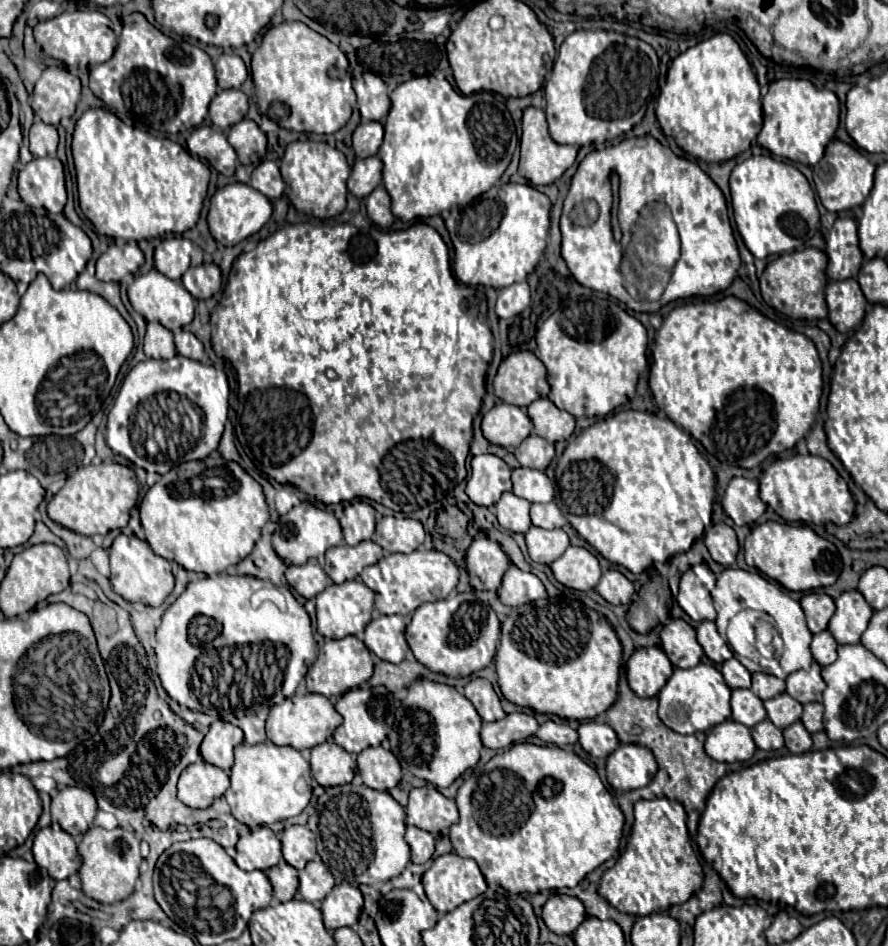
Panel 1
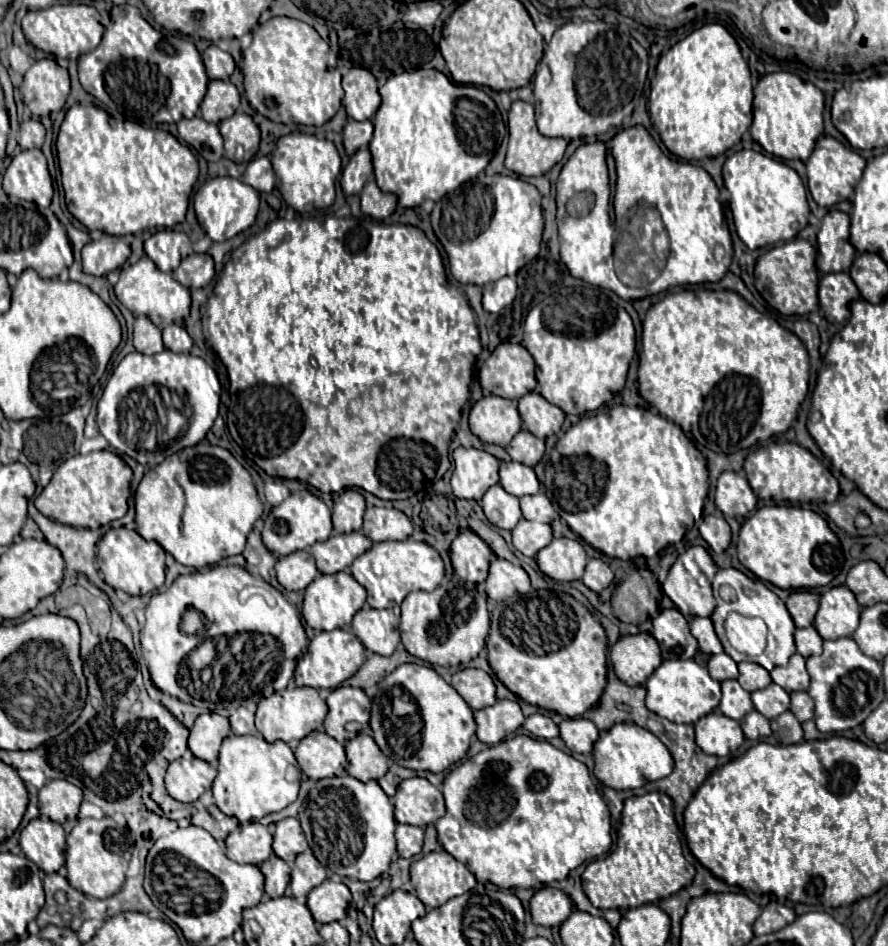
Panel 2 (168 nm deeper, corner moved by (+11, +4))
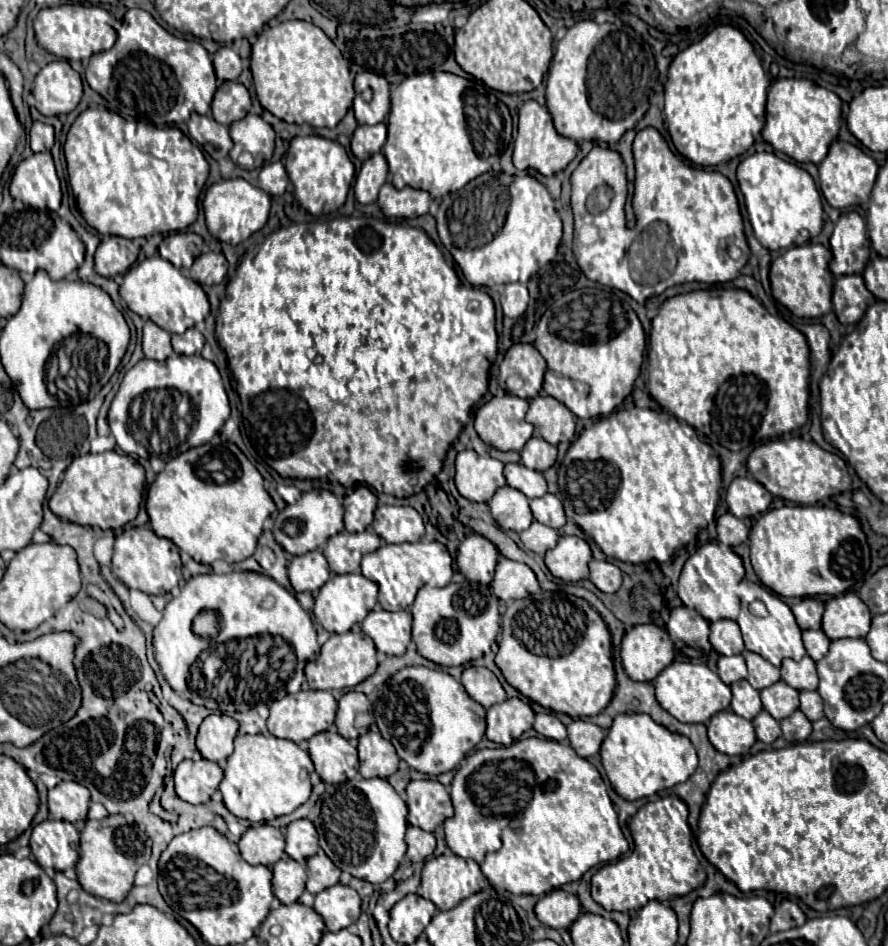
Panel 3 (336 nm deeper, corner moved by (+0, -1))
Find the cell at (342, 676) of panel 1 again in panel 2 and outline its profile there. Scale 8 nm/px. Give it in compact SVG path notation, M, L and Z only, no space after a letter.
M332 630L332 632L318 632L308 646L308 652L304 654L304 658L298 662L294 678L298 686L310 686L310 688L326 688L326 690L334 690L338 688L342 682L346 682L348 678L352 678L352 674L356 674L356 670L364 664L366 652L362 642L350 632L350 630Z

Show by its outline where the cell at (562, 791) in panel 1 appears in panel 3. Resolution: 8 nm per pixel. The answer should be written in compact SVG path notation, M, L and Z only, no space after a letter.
M529 737L509 747L479 749L465 757L451 783L451 801L455 815L443 823L446 844L455 855L477 861L497 891L539 897L581 879L591 867L615 861L629 851L599 771L579 757L571 745L561 745L553 739Z

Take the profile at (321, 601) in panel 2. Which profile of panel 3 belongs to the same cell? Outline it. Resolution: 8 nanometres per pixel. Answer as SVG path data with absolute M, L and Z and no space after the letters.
M349 573L349 575L333 575L315 597L315 619L323 625L329 633L345 633L355 623L361 623L365 615L375 607L377 603L377 585L369 579L365 579L361 573Z

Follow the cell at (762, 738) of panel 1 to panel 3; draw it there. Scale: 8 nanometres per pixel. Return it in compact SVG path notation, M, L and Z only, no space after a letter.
M765 709L753 719L753 727L757 733L757 739L763 743L773 743L779 735L781 735L781 727L779 721L773 719Z

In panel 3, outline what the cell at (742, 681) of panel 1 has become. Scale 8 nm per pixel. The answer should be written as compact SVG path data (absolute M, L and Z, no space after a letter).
M743 655L719 657L717 671L719 671L719 675L723 675L723 683L727 683L727 685L731 685L733 681L739 681L739 679L747 677L747 667L745 667Z

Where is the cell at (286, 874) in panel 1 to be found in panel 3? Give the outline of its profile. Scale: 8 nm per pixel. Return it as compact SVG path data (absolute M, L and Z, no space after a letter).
M283 855L275 865L273 865L273 895L289 905L299 899L299 895L305 891L305 881L307 873L305 867L293 861L289 855Z

